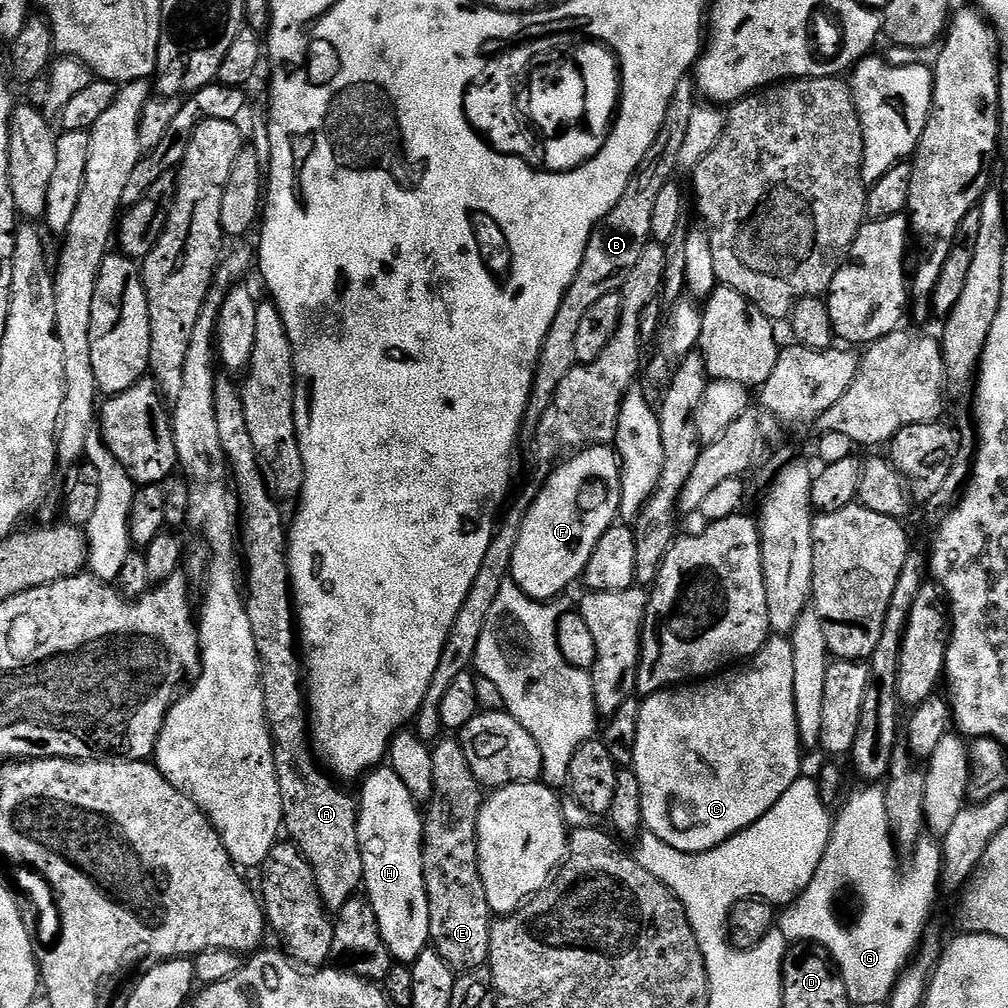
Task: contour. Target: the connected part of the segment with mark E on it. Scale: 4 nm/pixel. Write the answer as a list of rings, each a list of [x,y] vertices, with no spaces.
[[[441,738],[432,748],[434,794],[424,817],[424,877],[430,902],[430,944],[454,970],[475,970],[488,962],[494,914],[486,902],[478,858],[478,814],[486,789],[474,778],[459,739]]]

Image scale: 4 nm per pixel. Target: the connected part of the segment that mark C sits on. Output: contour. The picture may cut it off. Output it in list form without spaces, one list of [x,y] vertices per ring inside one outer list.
[[[776,634],[769,638],[760,647],[759,652],[743,666],[721,671],[719,674],[713,674],[699,682],[685,682],[679,686],[669,686],[663,692],[655,692],[641,703],[638,714],[638,746],[634,746],[634,762],[631,767],[641,786],[643,827],[658,838],[662,838],[662,842],[674,846],[674,850],[708,852],[732,836],[737,836],[739,832],[746,830],[754,822],[758,822],[758,818],[762,818],[762,814],[770,811],[774,802],[778,802],[778,798],[782,798],[782,794],[786,794],[786,790],[790,790],[790,786],[802,775],[800,752],[802,753],[802,745],[794,702],[794,650],[791,639]]]

